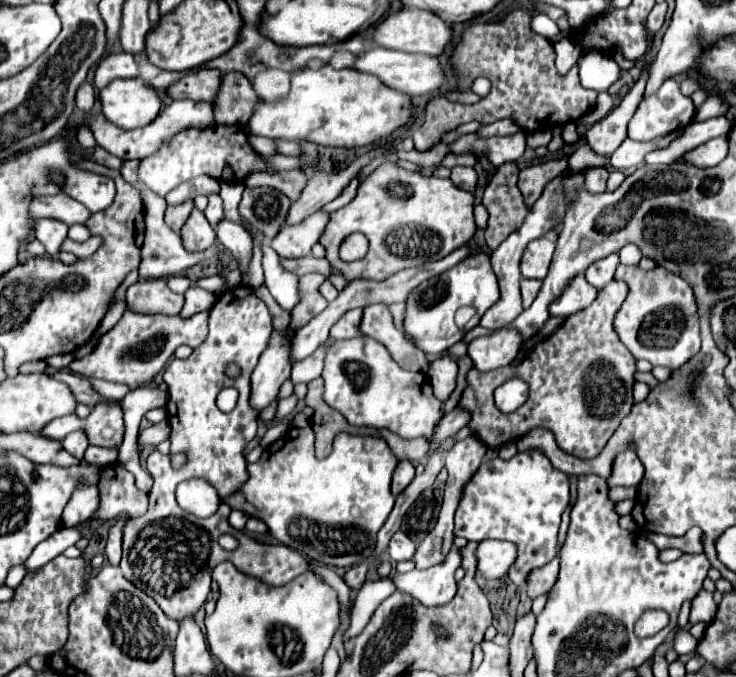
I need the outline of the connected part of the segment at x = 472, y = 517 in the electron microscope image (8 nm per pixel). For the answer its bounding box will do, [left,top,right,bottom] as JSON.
[455,450,569,586]

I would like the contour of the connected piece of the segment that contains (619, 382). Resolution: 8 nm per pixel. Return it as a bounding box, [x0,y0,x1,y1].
[461,280,635,460]

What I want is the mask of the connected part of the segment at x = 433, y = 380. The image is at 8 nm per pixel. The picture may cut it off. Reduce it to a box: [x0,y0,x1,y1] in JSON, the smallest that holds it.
[427,358,457,402]

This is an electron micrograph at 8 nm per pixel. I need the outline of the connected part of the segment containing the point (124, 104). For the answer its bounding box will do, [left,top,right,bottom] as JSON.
[99,78,161,130]

